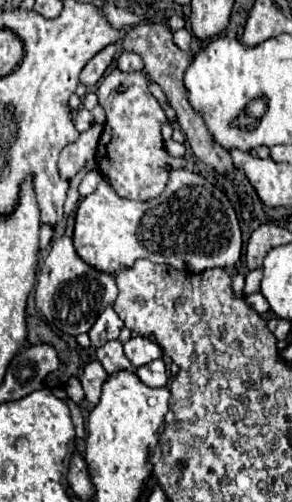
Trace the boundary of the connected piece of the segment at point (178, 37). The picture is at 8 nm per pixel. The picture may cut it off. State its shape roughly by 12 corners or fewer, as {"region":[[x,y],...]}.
{"region":[[190,30],[174,32],[174,42],[180,50],[188,50],[192,42]]}

